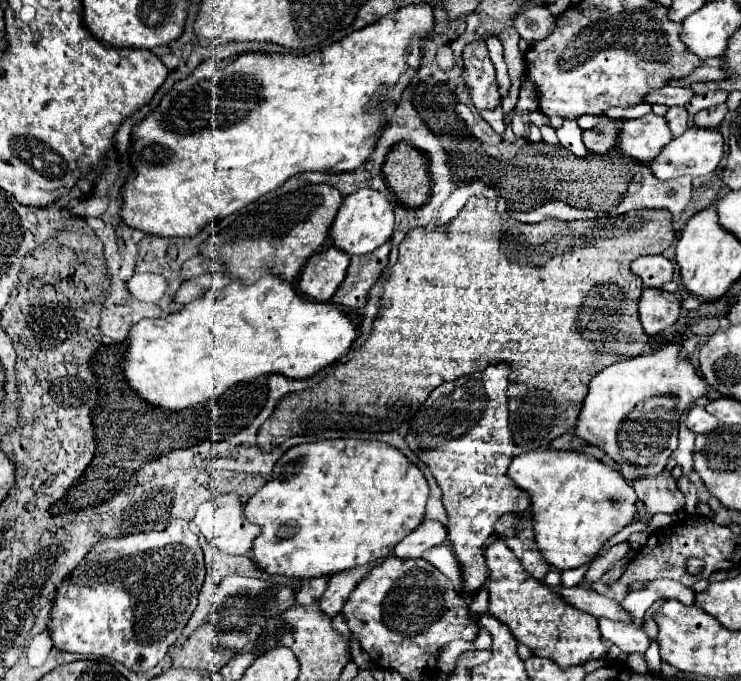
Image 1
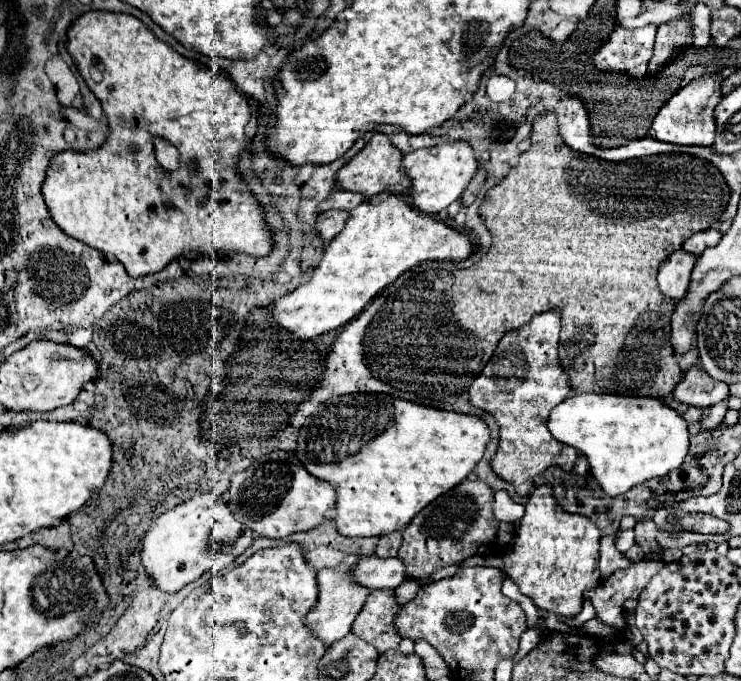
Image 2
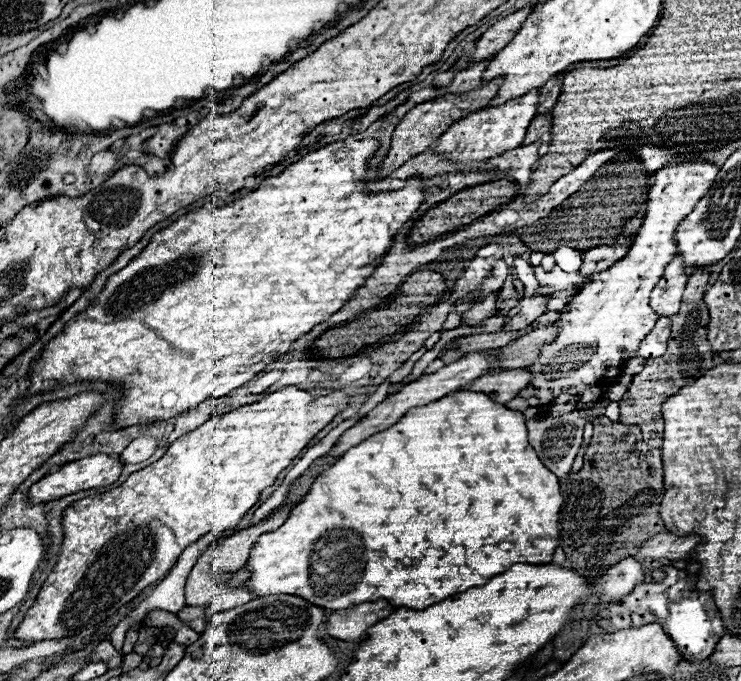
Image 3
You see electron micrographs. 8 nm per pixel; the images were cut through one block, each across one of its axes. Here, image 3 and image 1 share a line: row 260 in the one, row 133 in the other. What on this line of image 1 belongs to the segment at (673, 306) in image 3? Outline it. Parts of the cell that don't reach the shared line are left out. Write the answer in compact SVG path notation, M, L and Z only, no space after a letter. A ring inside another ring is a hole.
M684 106L668 108L668 112L666 112L666 116L664 116L664 118L666 118L666 122L668 122L670 132L672 132L672 136L674 136L674 138L686 132L686 128L688 128L688 112L686 112L686 108L684 108Z

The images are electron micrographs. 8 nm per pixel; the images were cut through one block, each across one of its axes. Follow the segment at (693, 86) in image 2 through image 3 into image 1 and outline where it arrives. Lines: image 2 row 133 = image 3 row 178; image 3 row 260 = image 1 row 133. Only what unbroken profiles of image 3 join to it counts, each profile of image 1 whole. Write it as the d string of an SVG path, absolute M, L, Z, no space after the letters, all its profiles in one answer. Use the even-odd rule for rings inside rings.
M650 112L636 120L624 120L616 136L616 148L622 154L648 164L662 152L662 148L670 140L672 134L666 126L664 116L656 116Z

